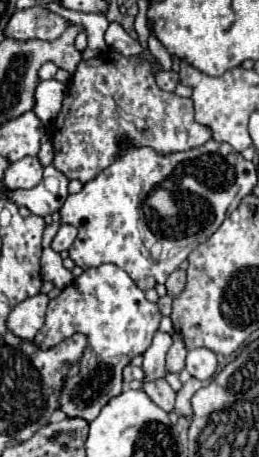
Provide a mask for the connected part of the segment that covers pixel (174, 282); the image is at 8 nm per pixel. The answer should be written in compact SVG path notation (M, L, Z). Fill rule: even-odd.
M175 270L169 278L167 278L167 282L165 282L165 286L167 286L167 294L173 298L173 296L179 296L181 294L181 288L185 286L185 270Z

